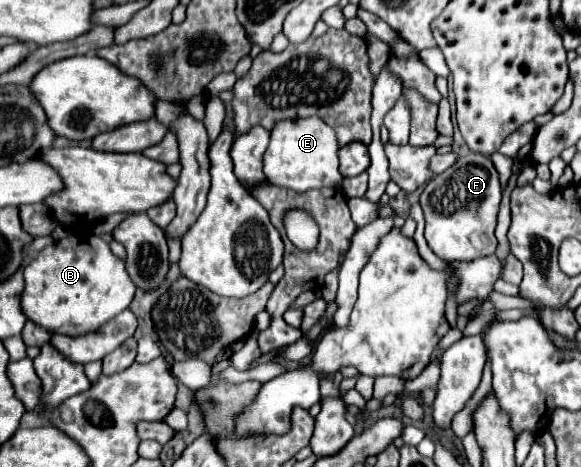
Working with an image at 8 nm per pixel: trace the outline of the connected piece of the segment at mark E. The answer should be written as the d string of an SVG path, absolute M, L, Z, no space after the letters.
M321 117L279 121L271 129L271 143L263 155L263 173L271 185L305 193L309 189L339 187L343 177L337 159L337 135Z

